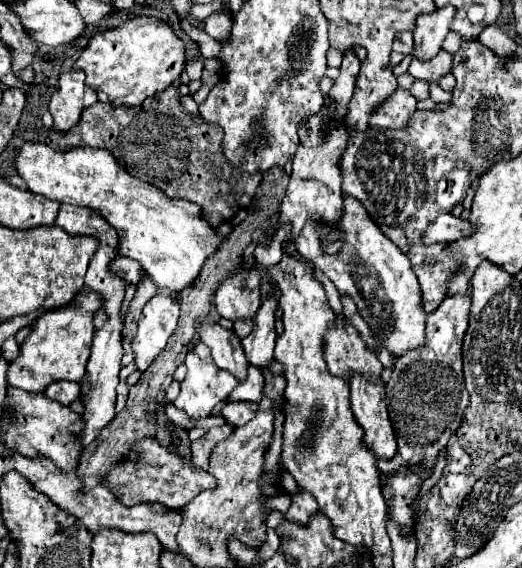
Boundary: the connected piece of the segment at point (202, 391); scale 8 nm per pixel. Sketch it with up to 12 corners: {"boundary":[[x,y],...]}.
{"boundary":[[195,340],[174,407],[210,417],[238,385]]}

